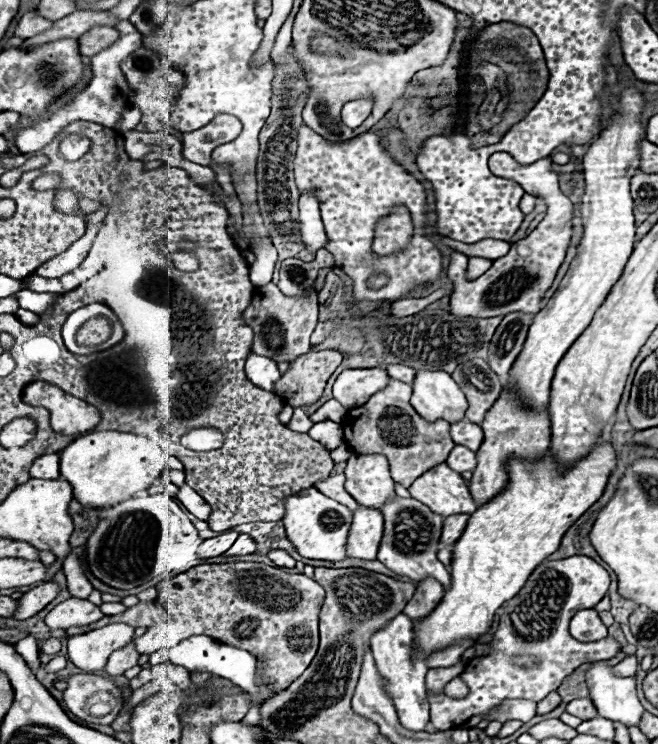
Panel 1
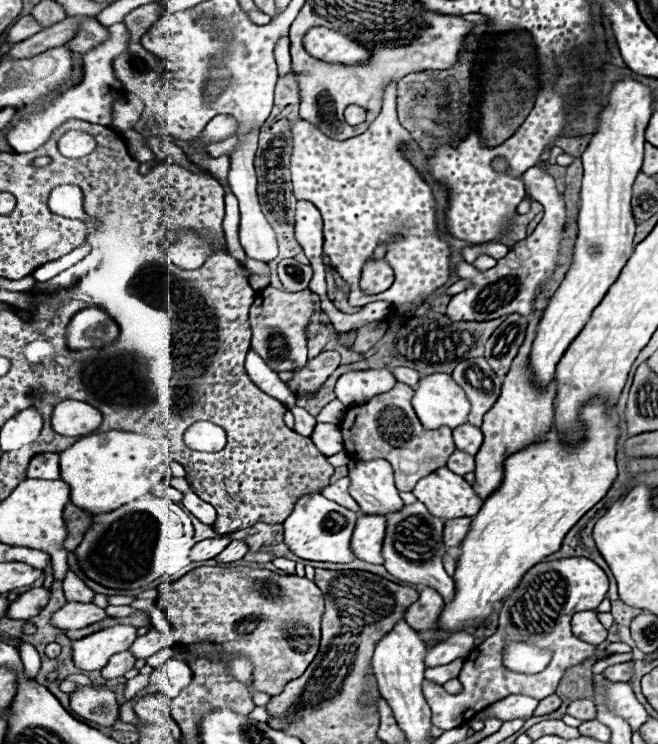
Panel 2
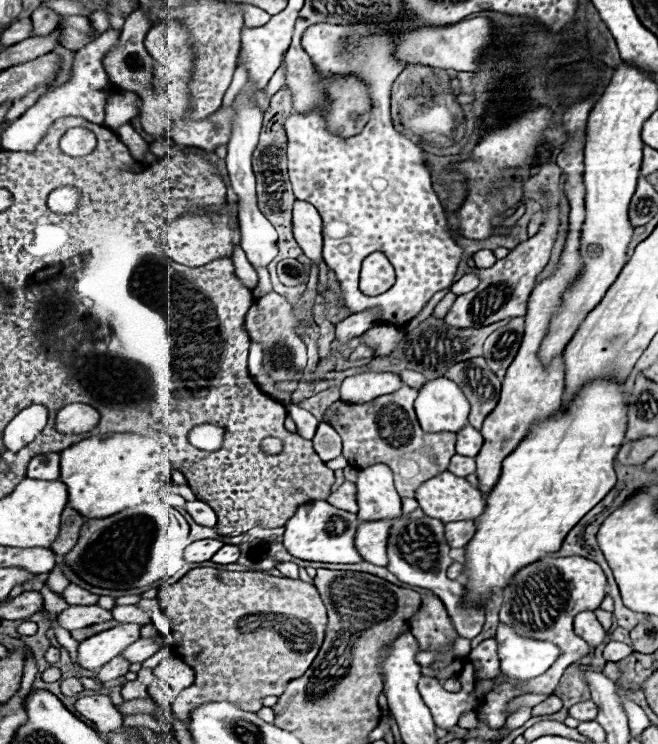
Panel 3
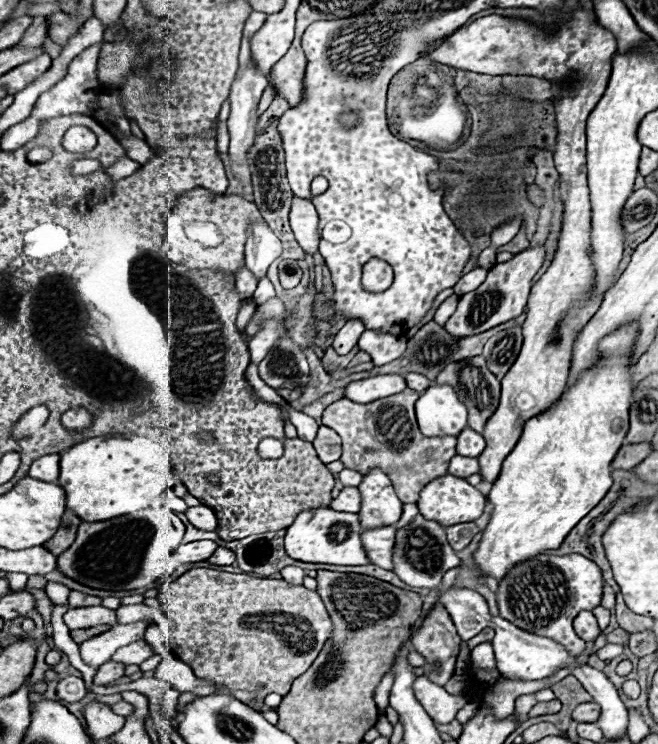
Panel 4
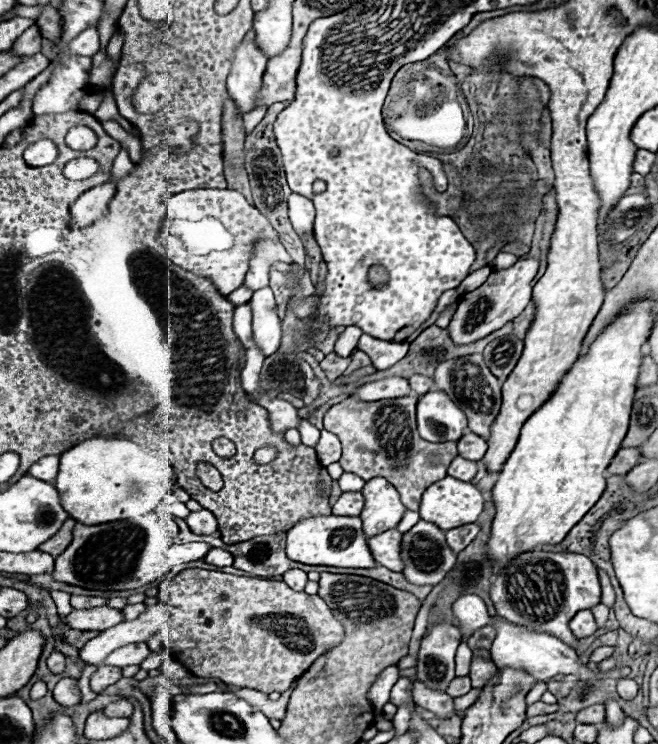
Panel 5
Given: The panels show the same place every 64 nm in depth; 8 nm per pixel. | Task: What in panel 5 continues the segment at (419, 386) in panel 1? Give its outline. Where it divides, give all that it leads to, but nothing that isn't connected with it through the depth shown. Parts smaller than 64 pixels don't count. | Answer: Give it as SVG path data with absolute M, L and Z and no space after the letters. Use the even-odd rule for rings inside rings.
M430 390L420 396L416 410L418 432L428 442L456 442L466 434L464 412L444 390Z

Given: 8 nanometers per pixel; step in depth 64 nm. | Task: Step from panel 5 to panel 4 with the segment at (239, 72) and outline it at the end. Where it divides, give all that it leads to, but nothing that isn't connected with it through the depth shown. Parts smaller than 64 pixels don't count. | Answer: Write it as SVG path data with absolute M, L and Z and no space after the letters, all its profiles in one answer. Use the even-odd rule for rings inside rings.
M248 62L248 68L244 70L244 74L240 78L236 78L232 82L232 90L230 90L232 110L230 110L230 116L228 116L228 132L230 132L230 150L228 150L228 156L230 156L230 168L234 172L234 178L240 180L242 184L250 184L252 182L246 154L248 154L248 150L254 144L254 138L256 138L256 124L258 124L256 110L258 110L258 102L260 102L262 90L266 86L268 86L268 80L260 74L260 70L256 70L252 66L252 62Z

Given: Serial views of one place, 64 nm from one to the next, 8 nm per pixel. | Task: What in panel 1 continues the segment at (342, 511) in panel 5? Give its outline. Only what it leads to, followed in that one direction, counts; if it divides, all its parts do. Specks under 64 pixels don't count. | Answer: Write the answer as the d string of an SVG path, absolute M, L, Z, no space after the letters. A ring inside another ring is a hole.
M336 474L336 476L328 476L328 478L320 480L320 482L316 482L316 488L318 488L322 494L326 494L328 498L332 498L332 500L336 500L336 502L348 506L350 510L356 510L356 504L358 504L358 502L344 490L344 482L346 482L344 474Z

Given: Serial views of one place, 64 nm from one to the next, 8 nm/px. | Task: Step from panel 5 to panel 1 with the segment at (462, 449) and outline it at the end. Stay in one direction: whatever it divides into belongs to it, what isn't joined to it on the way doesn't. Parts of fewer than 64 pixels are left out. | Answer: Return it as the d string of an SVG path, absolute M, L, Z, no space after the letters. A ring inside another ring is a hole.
M460 420L460 422L454 422L450 426L450 436L456 444L464 444L468 446L470 450L478 450L480 444L482 444L482 438L484 438L484 432L478 424L474 422L468 422L468 420Z

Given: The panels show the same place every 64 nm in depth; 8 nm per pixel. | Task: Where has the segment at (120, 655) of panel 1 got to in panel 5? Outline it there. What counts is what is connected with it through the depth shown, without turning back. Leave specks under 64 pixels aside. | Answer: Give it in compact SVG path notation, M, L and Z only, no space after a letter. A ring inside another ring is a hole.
M100 666L94 674L92 674L92 680L90 680L90 686L96 694L104 692L110 684L118 682L122 678L122 670L116 668L116 666Z

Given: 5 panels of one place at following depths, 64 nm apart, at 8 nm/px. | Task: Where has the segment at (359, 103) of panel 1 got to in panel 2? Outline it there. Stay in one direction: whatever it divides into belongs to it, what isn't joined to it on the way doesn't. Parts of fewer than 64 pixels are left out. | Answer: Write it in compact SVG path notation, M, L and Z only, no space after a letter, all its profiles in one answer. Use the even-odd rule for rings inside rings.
M350 104L350 106L346 108L346 122L350 122L350 124L360 124L360 122L364 122L364 118L366 118L366 110L364 110L362 106Z

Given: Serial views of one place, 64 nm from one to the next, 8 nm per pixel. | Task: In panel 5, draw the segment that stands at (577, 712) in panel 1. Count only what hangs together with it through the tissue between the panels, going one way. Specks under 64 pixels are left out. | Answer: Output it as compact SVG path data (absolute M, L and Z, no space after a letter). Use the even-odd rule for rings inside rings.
M592 704L592 706L588 706L588 708L584 708L584 710L580 710L578 714L576 714L576 722L592 722L592 724L600 724L600 722L604 722L604 706L602 704Z

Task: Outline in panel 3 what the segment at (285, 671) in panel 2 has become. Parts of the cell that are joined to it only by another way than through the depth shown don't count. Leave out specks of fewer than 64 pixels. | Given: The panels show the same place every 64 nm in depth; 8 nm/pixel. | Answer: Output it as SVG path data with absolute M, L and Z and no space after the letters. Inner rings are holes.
M194 568L174 584L160 588L160 606L172 620L174 654L180 656L196 674L190 688L182 690L172 704L174 718L184 726L190 724L190 714L202 702L232 702L250 712L250 702L264 696L280 696L286 684L300 678L316 658L326 630L326 608L316 586L278 578L268 572L228 572L216 568Z

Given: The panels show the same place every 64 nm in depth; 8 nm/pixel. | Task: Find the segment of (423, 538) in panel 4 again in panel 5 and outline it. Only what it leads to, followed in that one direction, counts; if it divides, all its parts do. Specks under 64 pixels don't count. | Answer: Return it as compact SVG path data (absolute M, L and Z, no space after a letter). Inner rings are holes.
M418 520L408 532L402 534L400 558L404 562L404 570L402 570L404 578L416 586L438 584L448 574L448 570L452 570L452 566L456 564L456 554L448 548L446 538L444 538L444 530L440 530L432 522L424 522L424 520Z

